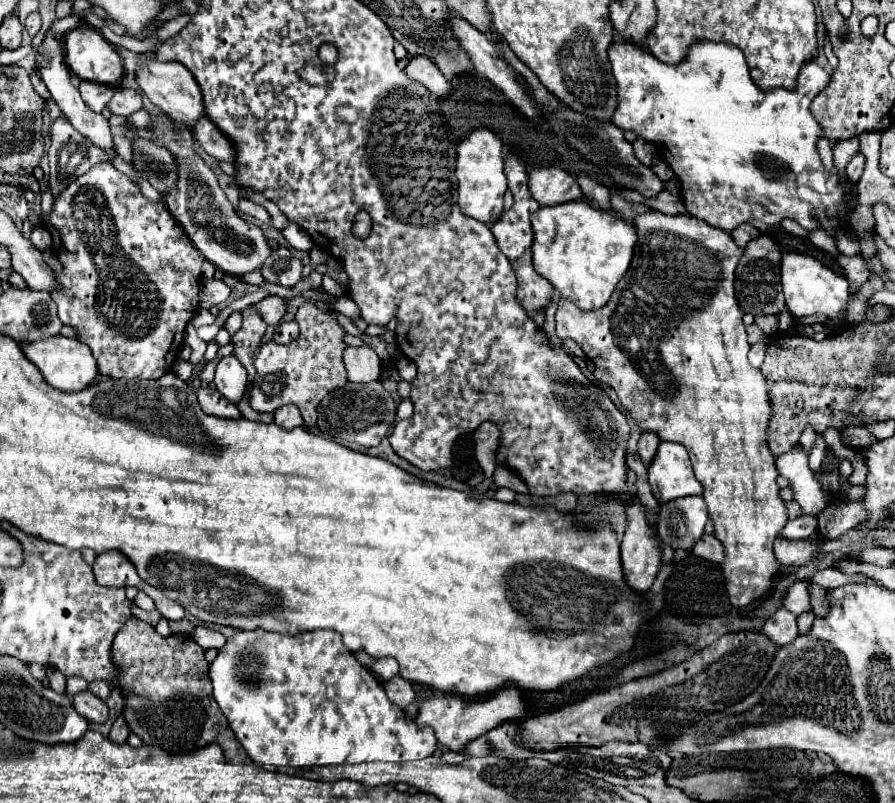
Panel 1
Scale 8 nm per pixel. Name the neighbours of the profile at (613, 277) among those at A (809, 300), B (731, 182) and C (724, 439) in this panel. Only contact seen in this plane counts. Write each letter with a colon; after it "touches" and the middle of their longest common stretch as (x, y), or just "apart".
A: apart
B: apart
C: touches (618, 281)

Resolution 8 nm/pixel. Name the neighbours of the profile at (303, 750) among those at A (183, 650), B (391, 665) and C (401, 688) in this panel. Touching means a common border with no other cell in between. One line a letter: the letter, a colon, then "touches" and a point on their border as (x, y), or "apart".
A: touches (224, 714)
B: touches (375, 676)
C: touches (390, 699)

